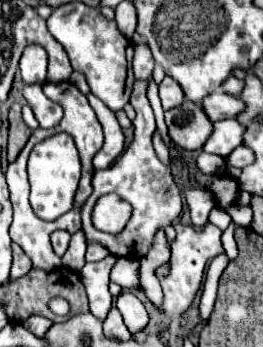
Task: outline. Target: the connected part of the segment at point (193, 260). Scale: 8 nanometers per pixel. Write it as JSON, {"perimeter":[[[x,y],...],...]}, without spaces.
{"perimeter":[[[210,222],[206,226],[202,226],[202,230],[196,230],[194,226],[184,226],[184,224],[176,224],[174,228],[176,228],[176,238],[172,242],[170,272],[168,272],[168,276],[160,278],[164,298],[162,298],[162,304],[158,308],[160,314],[166,314],[170,318],[182,316],[190,308],[190,304],[192,304],[192,300],[194,300],[194,296],[196,296],[196,292],[198,292],[198,288],[202,284],[206,264],[216,254],[224,252],[222,242],[220,242],[222,230],[218,226],[214,226],[214,224],[210,224]]]}

